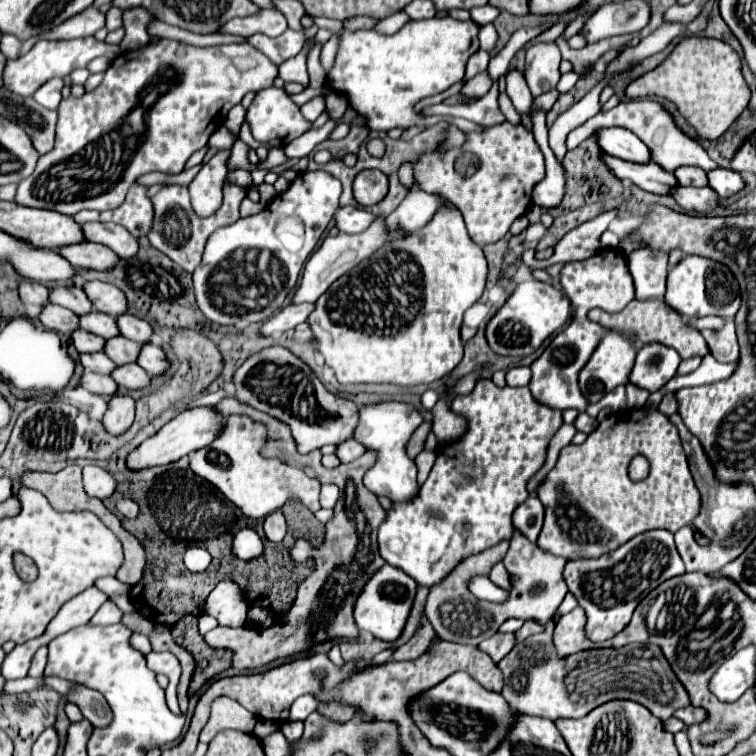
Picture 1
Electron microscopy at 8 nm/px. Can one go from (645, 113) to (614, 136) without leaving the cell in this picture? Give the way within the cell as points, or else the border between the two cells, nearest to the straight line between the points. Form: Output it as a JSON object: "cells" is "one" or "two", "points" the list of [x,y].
{"cells":"two","points":[[594,135],[595,131],[602,128],[624,127],[629,129],[650,149],[650,162]]}

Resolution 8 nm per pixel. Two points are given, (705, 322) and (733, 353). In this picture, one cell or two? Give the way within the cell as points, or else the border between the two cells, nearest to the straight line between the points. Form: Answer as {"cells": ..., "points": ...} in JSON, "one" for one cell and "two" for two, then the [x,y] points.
{"cells":"two","points":[[702,332],[705,329],[721,329],[721,327],[723,327],[724,325],[724,318]]}

